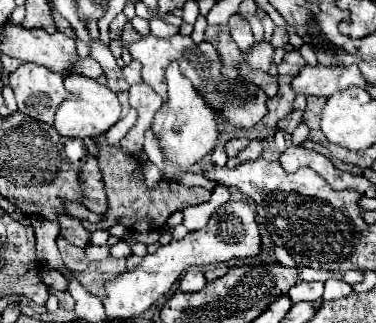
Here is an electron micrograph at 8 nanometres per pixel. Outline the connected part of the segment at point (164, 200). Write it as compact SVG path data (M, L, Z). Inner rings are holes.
M99 135L95 139L97 149L99 149L99 167L105 175L105 189L107 189L107 201L109 201L109 209L103 215L101 223L89 223L83 221L83 225L89 231L97 231L97 229L109 229L115 223L125 225L129 231L133 233L143 233L143 231L157 231L165 225L167 217L175 211L183 211L189 205L201 205L205 201L209 201L211 193L203 187L181 187L177 181L167 181L161 179L157 189L147 189L145 187L145 179L141 173L141 165L133 155L123 153L123 149L119 145L109 145L105 141L105 135Z

